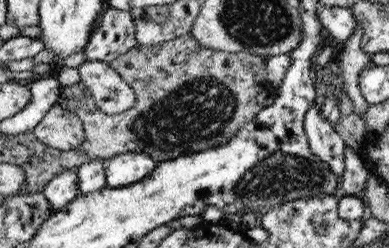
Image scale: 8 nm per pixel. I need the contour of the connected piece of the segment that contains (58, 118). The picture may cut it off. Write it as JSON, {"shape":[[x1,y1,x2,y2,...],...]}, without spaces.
{"shape":[[58,104,46,112,46,121,40,121,38,129,32,131,40,142,54,149,68,151,84,143,82,120]]}

